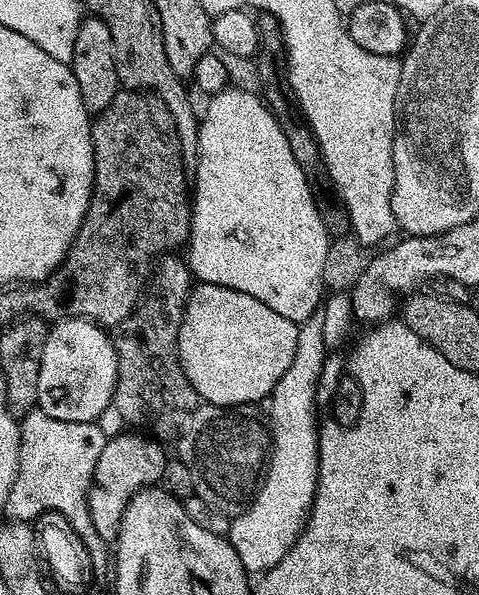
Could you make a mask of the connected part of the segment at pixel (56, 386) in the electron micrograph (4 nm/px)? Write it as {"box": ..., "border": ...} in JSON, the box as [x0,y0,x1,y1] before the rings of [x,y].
{"box":[37,317,118,423],"border":[[[66,317],[49,326],[44,343],[44,355],[40,359],[37,408],[52,415],[52,419],[68,419],[72,423],[97,422],[98,416],[106,408],[111,408],[117,378],[118,356],[111,334],[103,326],[84,317]]]}

